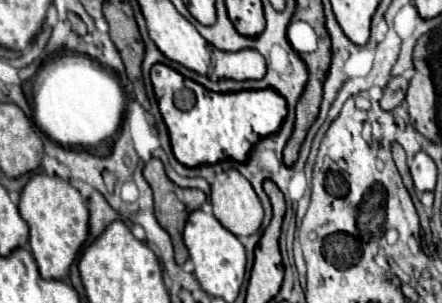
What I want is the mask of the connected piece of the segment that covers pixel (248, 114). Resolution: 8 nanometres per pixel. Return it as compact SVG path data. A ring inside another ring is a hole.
M154 64L152 86L158 98L158 106L162 118L170 132L170 142L174 156L184 166L200 166L200 164L216 164L222 158L232 158L236 162L246 162L254 144L280 130L282 120L286 116L286 100L280 92L272 88L264 90L240 90L240 92L212 92L202 84L184 78L174 68L166 64ZM190 88L194 92L194 106L190 110L180 110L174 104L176 90Z

